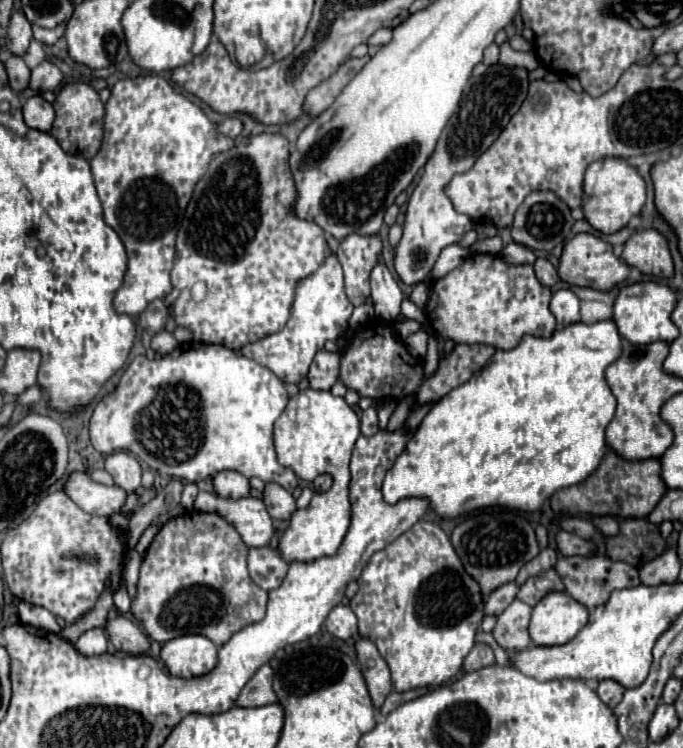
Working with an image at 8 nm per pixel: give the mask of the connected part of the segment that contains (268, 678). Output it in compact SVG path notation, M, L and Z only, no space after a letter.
M262 665L240 691L236 705L238 707L262 707L270 703L276 703L276 695L272 691L272 667Z

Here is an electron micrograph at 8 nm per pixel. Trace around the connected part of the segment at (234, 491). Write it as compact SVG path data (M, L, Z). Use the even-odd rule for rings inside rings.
M220 471L214 475L214 491L224 499L240 499L250 495L248 479L238 471Z

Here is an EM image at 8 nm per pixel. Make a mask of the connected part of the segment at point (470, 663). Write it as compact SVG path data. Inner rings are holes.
M478 643L476 647L472 647L472 651L468 653L468 657L464 659L462 673L470 673L470 671L476 671L476 669L482 669L482 667L490 667L490 665L494 665L494 653L492 653L492 649Z

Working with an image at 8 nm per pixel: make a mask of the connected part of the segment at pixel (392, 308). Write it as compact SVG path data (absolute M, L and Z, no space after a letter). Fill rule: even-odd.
M382 259L370 271L370 285L376 315L386 323L396 321L396 317L400 315L400 303L404 301L406 295L400 291L396 279L392 277Z

